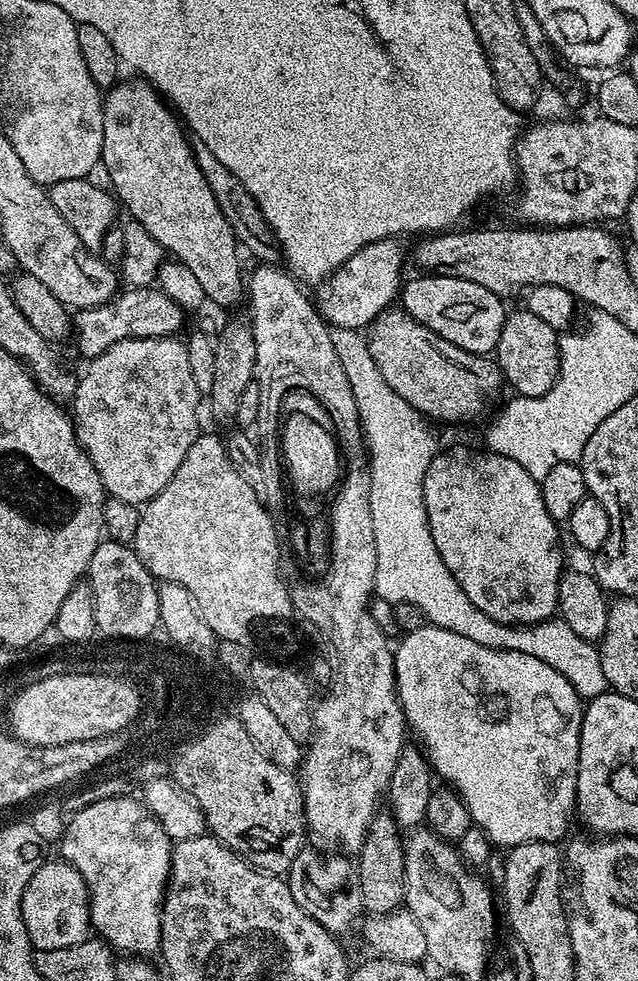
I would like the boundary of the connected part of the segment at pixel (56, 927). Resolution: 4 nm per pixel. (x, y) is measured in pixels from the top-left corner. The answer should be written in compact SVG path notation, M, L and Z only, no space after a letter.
M65 860L44 861L31 875L23 891L22 916L28 943L35 951L64 949L81 944L91 933L89 890L76 867Z

